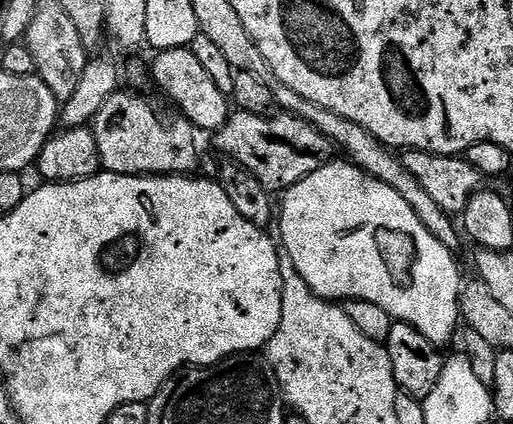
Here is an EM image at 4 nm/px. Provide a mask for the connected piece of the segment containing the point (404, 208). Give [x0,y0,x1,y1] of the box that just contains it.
[278,161,462,345]

